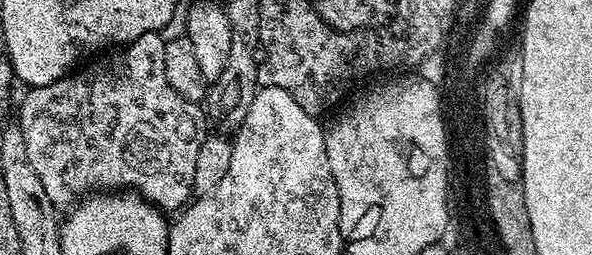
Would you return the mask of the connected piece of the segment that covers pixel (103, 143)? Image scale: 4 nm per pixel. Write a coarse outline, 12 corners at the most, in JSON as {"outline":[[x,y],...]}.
{"outline":[[146,32],[17,104],[56,206],[191,203],[209,135]]}

